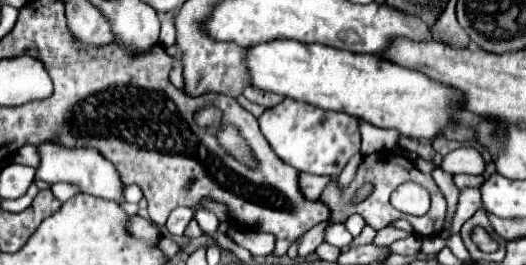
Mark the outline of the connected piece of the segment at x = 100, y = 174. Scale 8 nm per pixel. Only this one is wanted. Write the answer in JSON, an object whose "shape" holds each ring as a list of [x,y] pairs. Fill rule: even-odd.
{"shape":[[[44,142],[38,146],[38,156],[40,156],[40,164],[36,168],[38,180],[50,182],[50,184],[68,182],[68,184],[76,184],[84,194],[100,196],[100,198],[114,200],[114,202],[124,200],[122,182],[114,164],[110,164],[96,148],[66,148],[56,142]]]}

